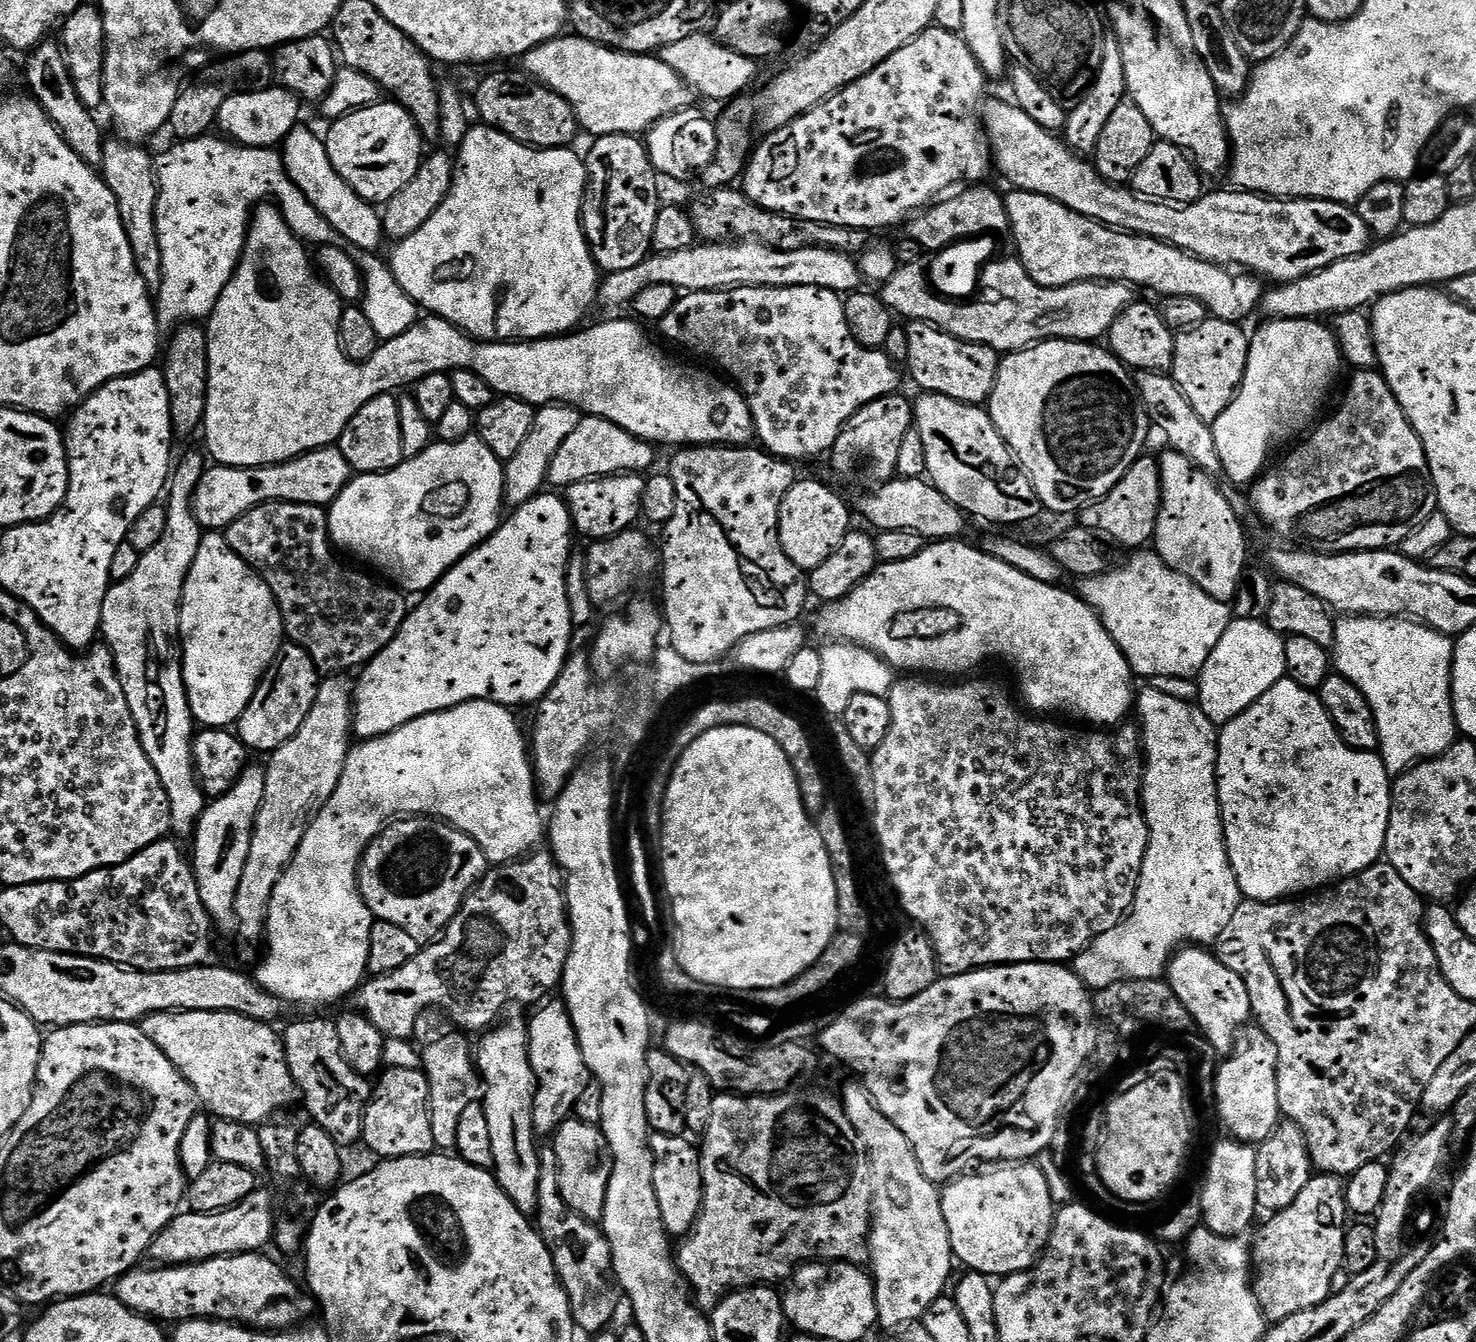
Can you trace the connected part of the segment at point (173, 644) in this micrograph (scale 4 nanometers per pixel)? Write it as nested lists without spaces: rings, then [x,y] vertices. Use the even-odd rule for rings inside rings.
[[[203,451],[200,452],[188,452],[184,457],[181,458],[181,460],[179,457],[179,459],[175,461],[166,489],[166,507],[168,510],[168,513],[166,514],[166,534],[162,534],[162,542],[158,542],[158,546],[154,546],[154,550],[150,550],[149,552],[143,553],[143,555],[141,555],[138,566],[134,570],[134,574],[130,574],[130,578],[126,578],[125,580],[117,580],[111,585],[111,587],[109,587],[106,598],[102,602],[102,618],[100,619],[100,632],[102,633],[102,640],[104,636],[103,643],[108,649],[112,651],[112,657],[116,663],[116,672],[120,676],[122,690],[126,694],[126,702],[130,706],[130,714],[134,714],[134,722],[136,723],[136,729],[140,735],[142,750],[146,750],[146,758],[150,758],[150,766],[154,766],[154,770],[158,770],[158,778],[162,782],[162,786],[168,795],[168,801],[170,802],[170,818],[172,819],[171,831],[173,833],[177,832],[177,834],[175,833],[177,837],[191,837],[193,833],[195,833],[196,824],[200,821],[200,816],[203,814],[206,807],[206,797],[204,795],[204,791],[200,789],[200,783],[196,777],[196,767],[192,761],[194,721],[192,719],[192,711],[190,710],[188,695],[186,694],[186,686],[184,685],[184,665],[182,663],[182,656],[178,651],[178,637],[180,634],[180,603],[182,602],[182,594],[184,593],[184,583],[190,574],[190,566],[194,562],[194,554],[198,554],[198,546],[204,537],[204,532],[200,527],[198,518],[194,518],[194,510],[192,509],[194,490],[198,486],[198,482],[202,482],[202,474],[204,473],[206,467],[205,453]]]

